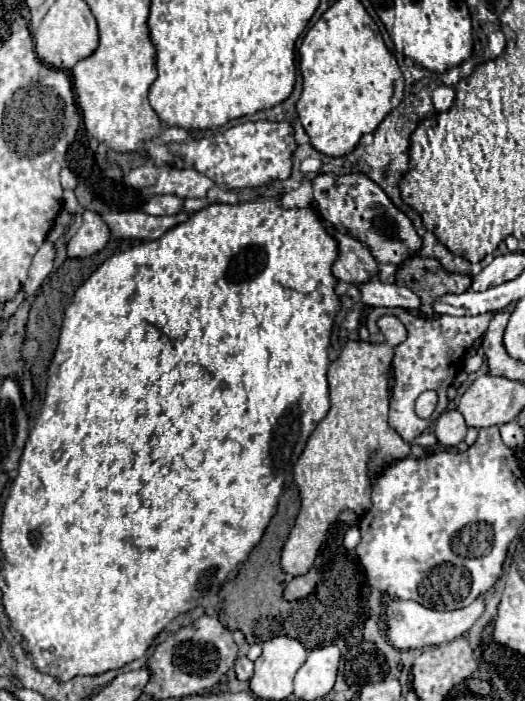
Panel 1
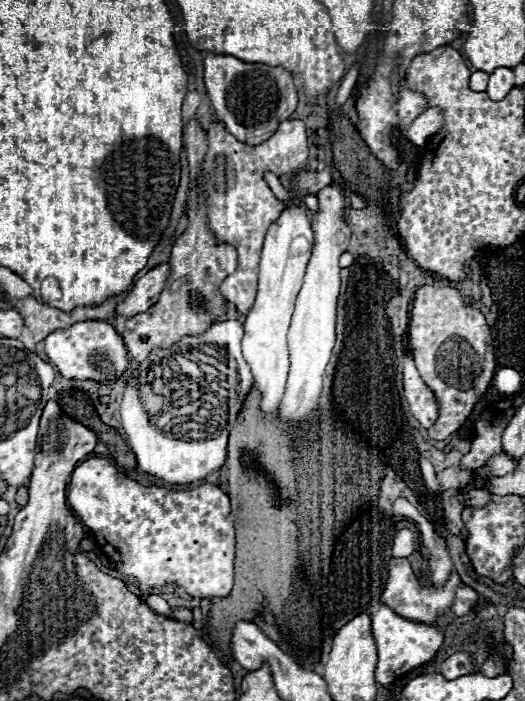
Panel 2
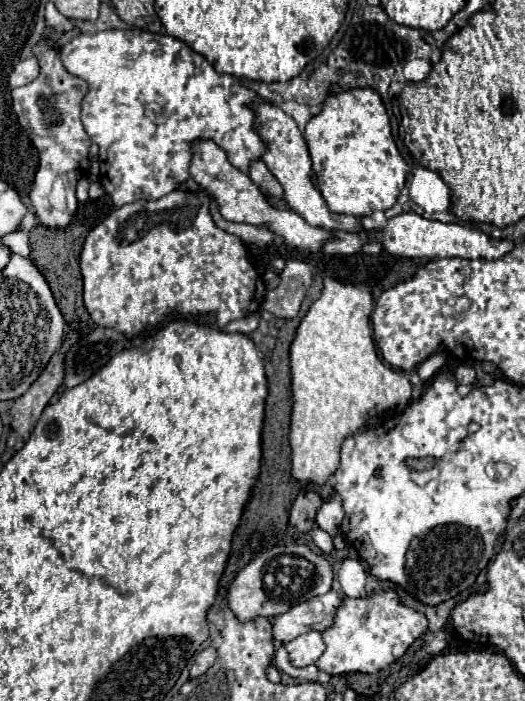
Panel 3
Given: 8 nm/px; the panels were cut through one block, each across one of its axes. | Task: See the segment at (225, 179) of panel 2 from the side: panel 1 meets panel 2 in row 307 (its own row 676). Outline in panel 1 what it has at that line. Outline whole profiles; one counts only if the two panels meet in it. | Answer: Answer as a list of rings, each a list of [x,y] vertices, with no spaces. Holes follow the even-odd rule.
[[[240,656],[234,662],[234,672],[236,672],[238,680],[250,680],[254,674],[254,662],[250,662],[246,656]]]

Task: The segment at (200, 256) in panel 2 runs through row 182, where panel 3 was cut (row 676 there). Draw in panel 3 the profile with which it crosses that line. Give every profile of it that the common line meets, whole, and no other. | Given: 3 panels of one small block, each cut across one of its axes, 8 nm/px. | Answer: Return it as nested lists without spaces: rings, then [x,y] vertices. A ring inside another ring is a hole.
[[[208,646],[208,648],[200,650],[200,652],[196,654],[196,658],[194,658],[192,668],[190,668],[190,678],[202,676],[202,674],[214,664],[214,660],[216,660],[216,648],[214,648],[214,646]]]

